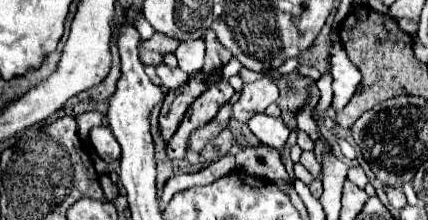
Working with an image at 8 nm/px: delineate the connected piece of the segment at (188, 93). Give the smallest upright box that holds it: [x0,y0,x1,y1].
[159,72,207,142]

